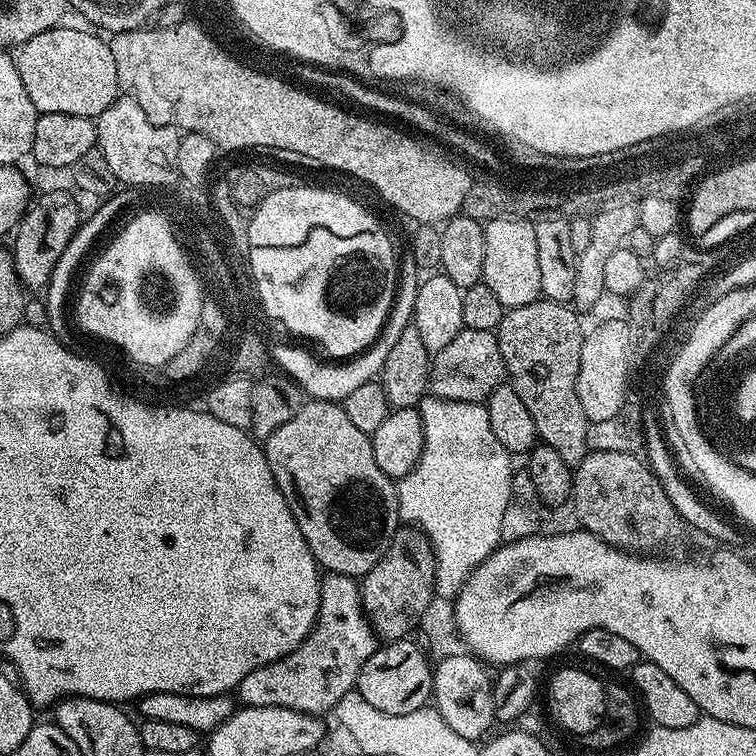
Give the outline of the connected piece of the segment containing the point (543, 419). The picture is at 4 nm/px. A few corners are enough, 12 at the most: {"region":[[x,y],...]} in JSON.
{"region":[[569,305],[507,309],[495,331],[537,437],[571,468],[588,451],[585,335]]}

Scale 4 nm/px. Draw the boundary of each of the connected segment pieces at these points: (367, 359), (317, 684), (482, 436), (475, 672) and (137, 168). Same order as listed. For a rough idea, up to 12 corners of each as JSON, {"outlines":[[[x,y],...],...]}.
{"outlines":[[[399,261],[396,299],[376,341],[323,364],[304,348],[272,344],[271,359],[309,397],[342,402],[377,379],[412,324],[422,276]],[[328,574],[300,647],[250,670],[241,705],[331,713],[376,653],[360,585]],[[429,394],[401,521],[458,590],[500,547],[513,457],[484,404]],[[448,656],[432,700],[450,730],[476,742],[496,720],[493,677],[477,657]],[[132,98],[95,117],[121,185],[177,179],[181,133],[152,126]]]}

